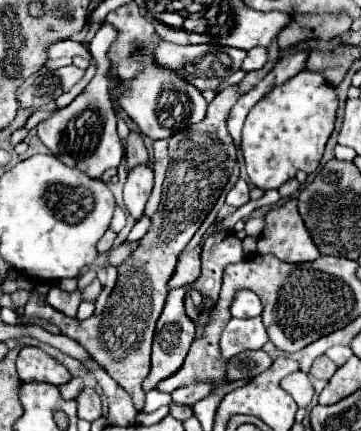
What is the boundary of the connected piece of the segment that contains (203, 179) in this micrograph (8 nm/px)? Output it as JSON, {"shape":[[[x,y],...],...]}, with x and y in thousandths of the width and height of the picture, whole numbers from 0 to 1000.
{"shape":[[[654,200],[620,204],[576,241],[571,278],[560,278],[554,288],[532,288],[504,306],[488,306],[465,325],[471,390],[454,413],[443,483],[416,506],[421,524],[382,557],[382,575],[366,585],[366,594],[355,594],[355,603],[327,617],[321,664],[310,668],[299,705],[277,729],[260,729],[233,747],[188,738],[144,710],[111,705],[100,677],[66,715],[72,738],[122,738],[155,752],[172,775],[227,798],[244,821],[366,919],[377,951],[399,947],[404,910],[393,905],[393,886],[416,863],[421,784],[438,733],[465,687],[465,650],[482,636],[499,585],[515,575],[515,566],[532,557],[543,534],[593,483],[654,381],[654,339],[643,334],[643,316],[632,311],[626,278],[659,223],[665,218],[654,213]]]}

